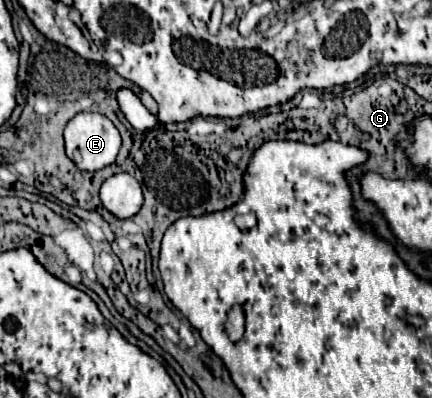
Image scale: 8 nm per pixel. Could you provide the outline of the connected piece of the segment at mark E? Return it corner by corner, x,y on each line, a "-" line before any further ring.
78,113
74,119
68,121
64,129
64,141
66,141
66,155
76,163
82,171
98,171
116,161
116,155
122,145
122,137
114,123
102,115
102,113

